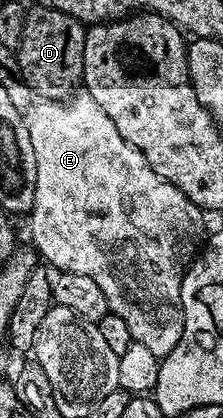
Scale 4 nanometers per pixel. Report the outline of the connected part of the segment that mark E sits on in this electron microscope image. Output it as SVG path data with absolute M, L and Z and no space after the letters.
M75 92L65 101L37 100L28 109L26 118L28 132L30 133L30 145L34 145L34 161L38 169L36 188L34 189L34 205L30 212L33 243L31 246L43 262L45 259L46 262L53 263L57 272L82 273L86 277L90 277L90 281L97 283L98 289L102 289L102 293L106 297L109 312L122 317L122 321L126 321L126 329L130 329L133 343L141 343L159 357L169 355L174 349L174 345L178 345L178 341L182 337L182 329L184 328L182 281L185 271L188 270L188 264L196 258L198 248L205 238L205 212L194 206L178 188L170 185L170 181L158 177L158 173L154 173L154 169L150 169L146 157L142 157L142 153L138 149L134 149L134 145L127 143L122 137L122 133L118 133L118 129L114 129L114 121L110 121L110 117L99 108L98 101L90 97L88 92Z

